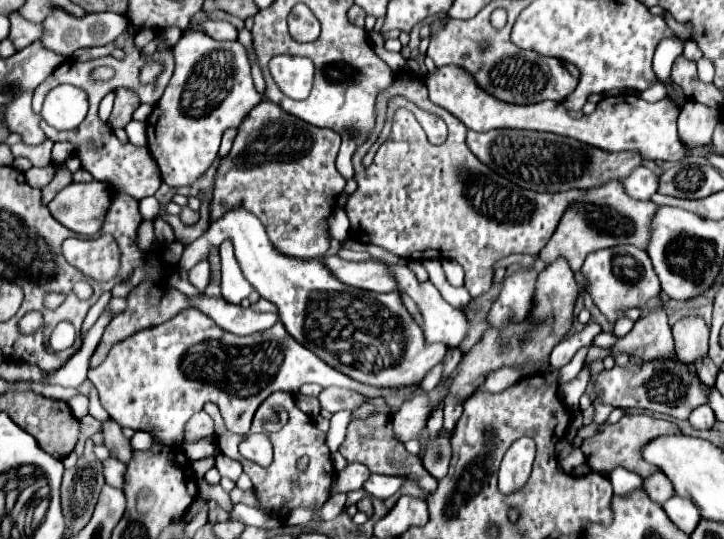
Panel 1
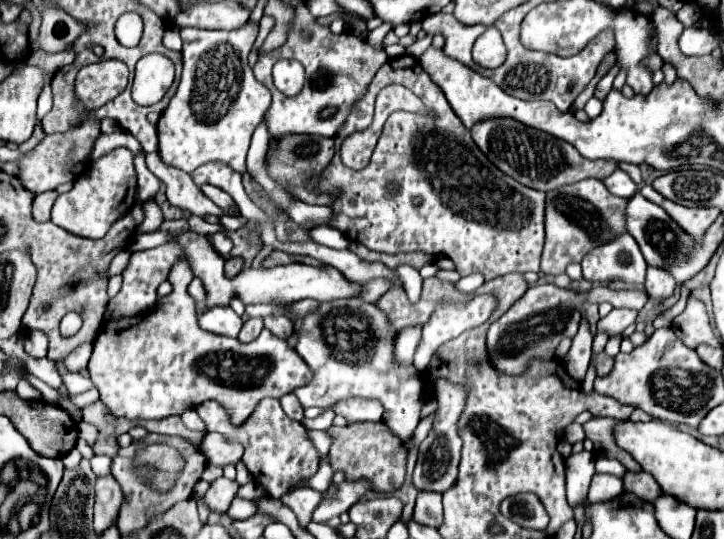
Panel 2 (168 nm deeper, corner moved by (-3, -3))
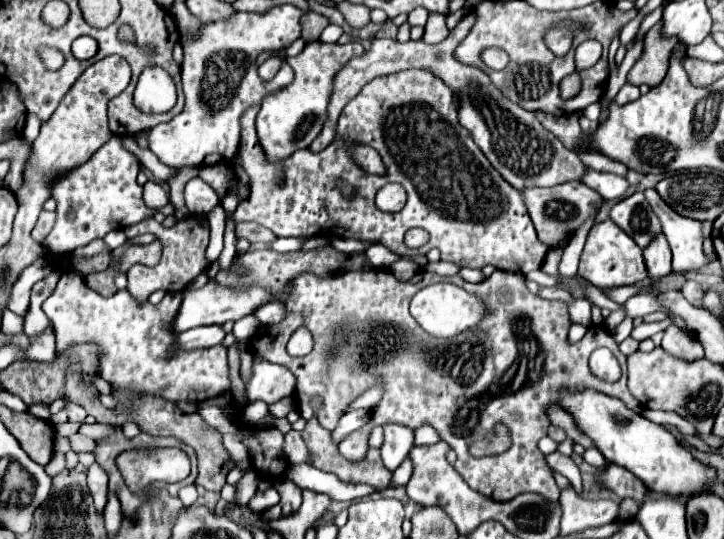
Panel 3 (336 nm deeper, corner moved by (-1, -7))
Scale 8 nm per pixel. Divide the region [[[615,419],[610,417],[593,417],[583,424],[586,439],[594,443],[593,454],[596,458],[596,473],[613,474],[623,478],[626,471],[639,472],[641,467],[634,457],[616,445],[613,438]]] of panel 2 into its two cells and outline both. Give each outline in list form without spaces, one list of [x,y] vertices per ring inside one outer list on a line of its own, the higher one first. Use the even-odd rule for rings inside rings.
[[[593,417],[583,424],[582,429],[584,429],[586,439],[588,438],[594,443],[594,456],[618,460],[629,472],[641,471],[641,467],[634,461],[634,457],[616,445],[613,438],[614,423],[615,419],[610,417]]]
[[[597,457],[595,461],[596,473],[613,474],[613,476],[623,478],[623,474],[627,471],[621,462],[613,458]]]

